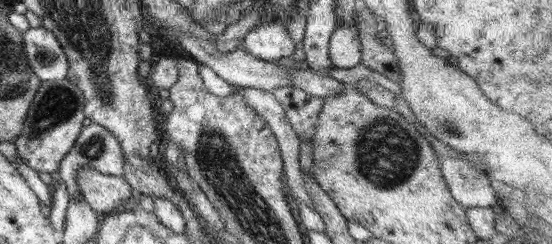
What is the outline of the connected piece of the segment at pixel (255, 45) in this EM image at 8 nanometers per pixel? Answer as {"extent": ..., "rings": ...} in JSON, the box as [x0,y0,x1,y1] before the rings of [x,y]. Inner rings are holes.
{"extent":[241,22,296,62],"rings":[[[262,22],[249,30],[241,46],[245,46],[254,58],[271,62],[282,58],[291,59],[296,48],[282,22]]]}

